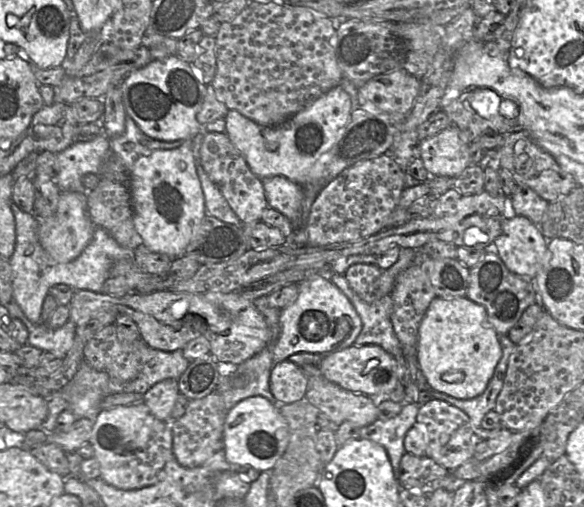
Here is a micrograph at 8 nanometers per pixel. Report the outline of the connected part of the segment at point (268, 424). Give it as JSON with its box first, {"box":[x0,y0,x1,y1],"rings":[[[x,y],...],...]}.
{"box":[223,396,289,472],"rings":[[[262,396],[247,397],[227,412],[223,426],[223,449],[231,465],[251,466],[262,472],[271,470],[284,453],[289,427],[278,409]]]}

